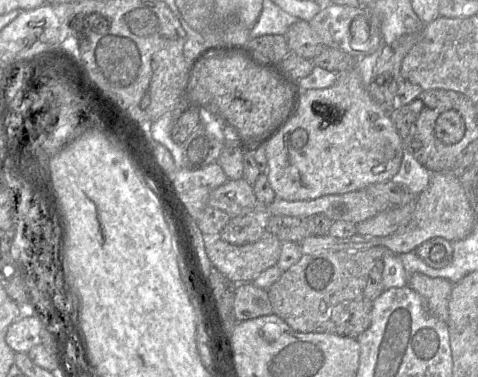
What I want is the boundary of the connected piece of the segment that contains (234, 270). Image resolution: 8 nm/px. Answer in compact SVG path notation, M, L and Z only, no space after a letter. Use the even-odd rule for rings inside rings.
M266 233L254 243L230 244L219 237L209 238L207 255L212 264L233 284L252 282L261 272L275 266L282 242Z

